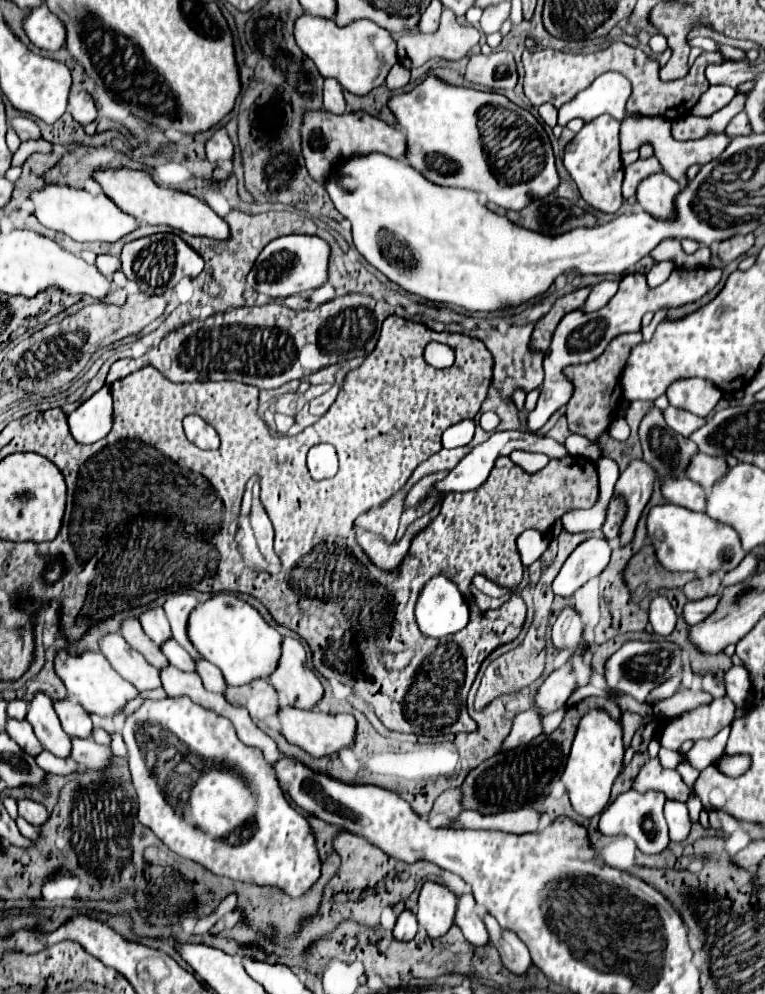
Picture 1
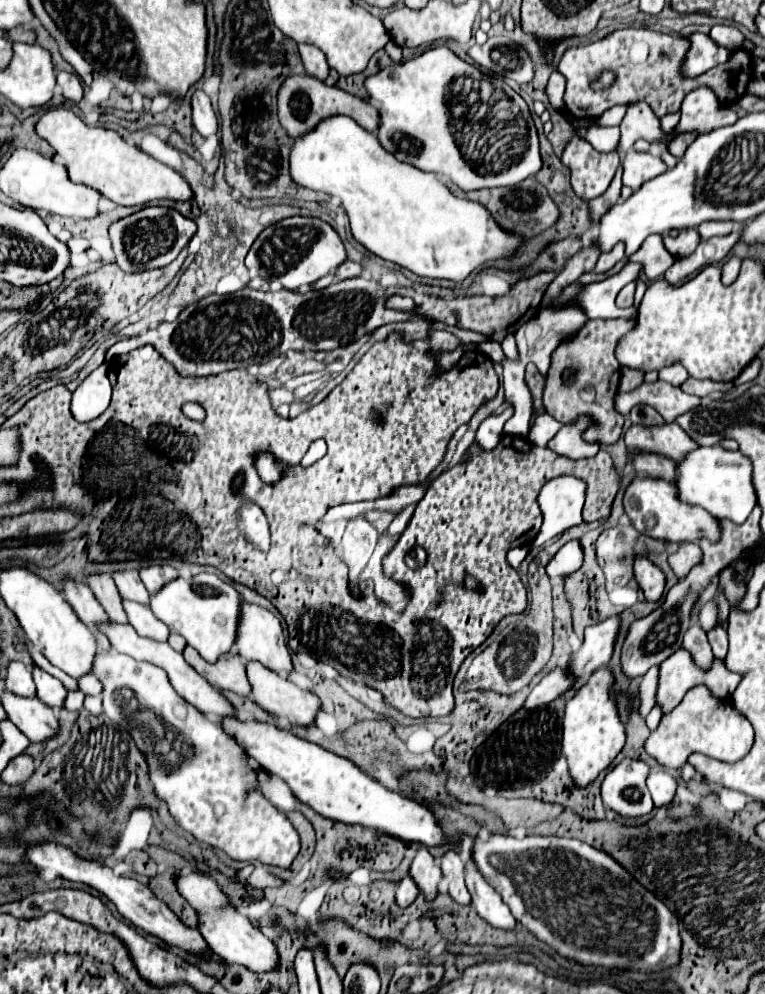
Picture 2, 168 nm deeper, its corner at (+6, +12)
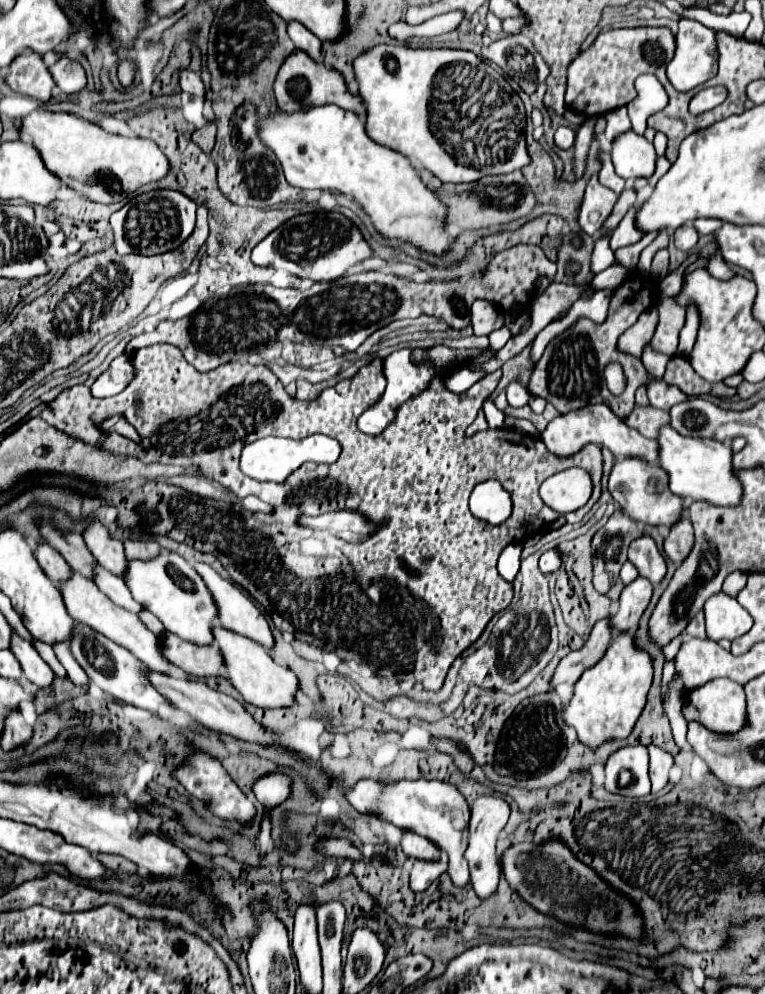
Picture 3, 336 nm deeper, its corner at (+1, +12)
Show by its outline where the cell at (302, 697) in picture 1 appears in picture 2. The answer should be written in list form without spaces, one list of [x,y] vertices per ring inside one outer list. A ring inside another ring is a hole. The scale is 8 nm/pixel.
[[[244,604],[244,620],[240,624],[240,638],[233,648],[233,651],[237,652],[244,660],[260,662],[262,666],[266,666],[272,672],[278,672],[282,676],[288,676],[290,672],[294,672],[292,654],[288,648],[288,638],[284,634],[280,620],[272,612],[260,608],[260,606]]]

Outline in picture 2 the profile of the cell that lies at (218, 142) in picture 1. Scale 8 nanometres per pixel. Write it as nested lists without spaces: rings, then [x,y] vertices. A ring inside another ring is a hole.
[[[194,92],[192,96],[192,120],[194,120],[196,132],[204,138],[218,132],[218,118],[212,110],[210,98],[204,92]]]

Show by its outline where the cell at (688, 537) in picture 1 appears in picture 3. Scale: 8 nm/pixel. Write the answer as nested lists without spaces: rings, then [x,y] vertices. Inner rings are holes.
[[[617,458],[609,474],[607,490],[625,514],[643,524],[673,526],[685,510],[683,500],[669,492],[669,478],[665,476],[665,470],[661,470],[659,464],[651,464],[643,458]]]

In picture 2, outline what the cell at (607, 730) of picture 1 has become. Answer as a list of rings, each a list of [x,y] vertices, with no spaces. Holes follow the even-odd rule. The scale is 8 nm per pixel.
[[[608,666],[598,670],[588,678],[588,682],[576,692],[572,700],[566,704],[564,714],[564,738],[562,738],[562,752],[568,760],[568,770],[574,786],[578,790],[588,788],[602,770],[606,770],[614,758],[620,754],[626,734],[624,726],[620,724],[616,704],[610,700],[610,686],[614,684],[612,672]]]

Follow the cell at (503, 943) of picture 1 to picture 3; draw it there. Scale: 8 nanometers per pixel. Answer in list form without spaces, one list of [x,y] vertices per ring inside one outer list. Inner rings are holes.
[[[479,796],[471,804],[469,848],[467,848],[465,858],[469,860],[473,890],[481,898],[491,896],[497,890],[497,884],[499,884],[499,866],[497,866],[497,858],[495,858],[495,842],[497,842],[497,834],[505,828],[507,820],[509,820],[509,812],[511,812],[509,804],[503,798],[497,798],[497,796]]]

